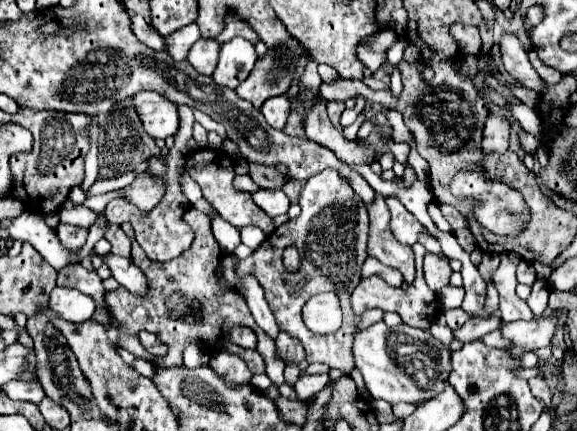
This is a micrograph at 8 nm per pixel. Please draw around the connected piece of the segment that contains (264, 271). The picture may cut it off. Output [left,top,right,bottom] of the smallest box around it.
[237,170,369,374]

